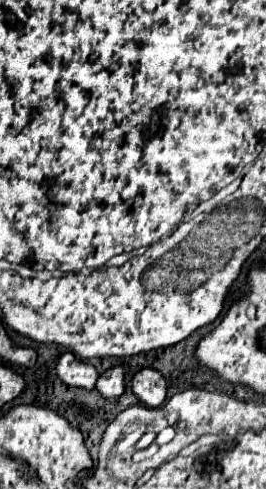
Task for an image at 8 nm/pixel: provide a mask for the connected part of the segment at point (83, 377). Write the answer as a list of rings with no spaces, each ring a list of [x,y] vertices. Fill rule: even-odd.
[[[64,353],[58,361],[58,377],[70,385],[70,387],[84,387],[84,389],[94,389],[98,381],[98,371],[80,359],[76,359],[72,353]]]

